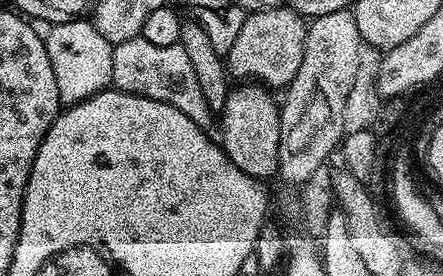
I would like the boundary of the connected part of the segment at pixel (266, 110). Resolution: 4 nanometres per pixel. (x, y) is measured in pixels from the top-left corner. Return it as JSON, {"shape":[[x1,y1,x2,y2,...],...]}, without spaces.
{"shape":[[253,85,243,89,232,90,225,101,221,116,223,122,223,152,249,177,260,181,275,179,279,173,279,146,281,145,281,121,279,120,280,104,272,92]]}

